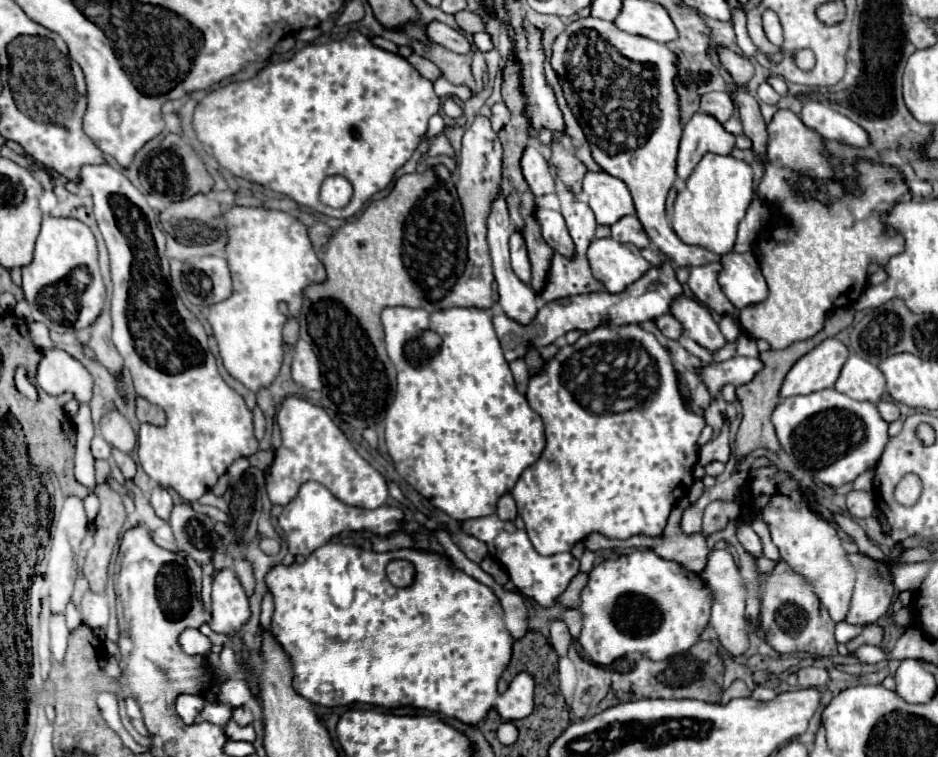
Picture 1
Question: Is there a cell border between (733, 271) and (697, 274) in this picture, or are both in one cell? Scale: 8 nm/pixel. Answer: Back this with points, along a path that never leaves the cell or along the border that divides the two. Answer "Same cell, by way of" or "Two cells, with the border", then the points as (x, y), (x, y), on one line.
Two cells, with the border (721, 262), (721, 273), (720, 276), (717, 276), (718, 283), (720, 284), (721, 292), (729, 299), (729, 304), (731, 307)

